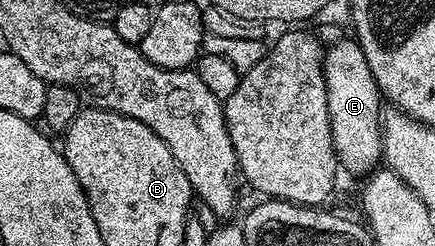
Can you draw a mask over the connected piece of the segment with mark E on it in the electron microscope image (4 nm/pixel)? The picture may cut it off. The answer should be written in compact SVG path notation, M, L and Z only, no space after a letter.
M352 37L333 42L325 50L323 65L332 143L336 147L339 166L348 171L371 172L381 162L384 151L380 107L382 96L370 73L370 65L366 65L360 44Z

